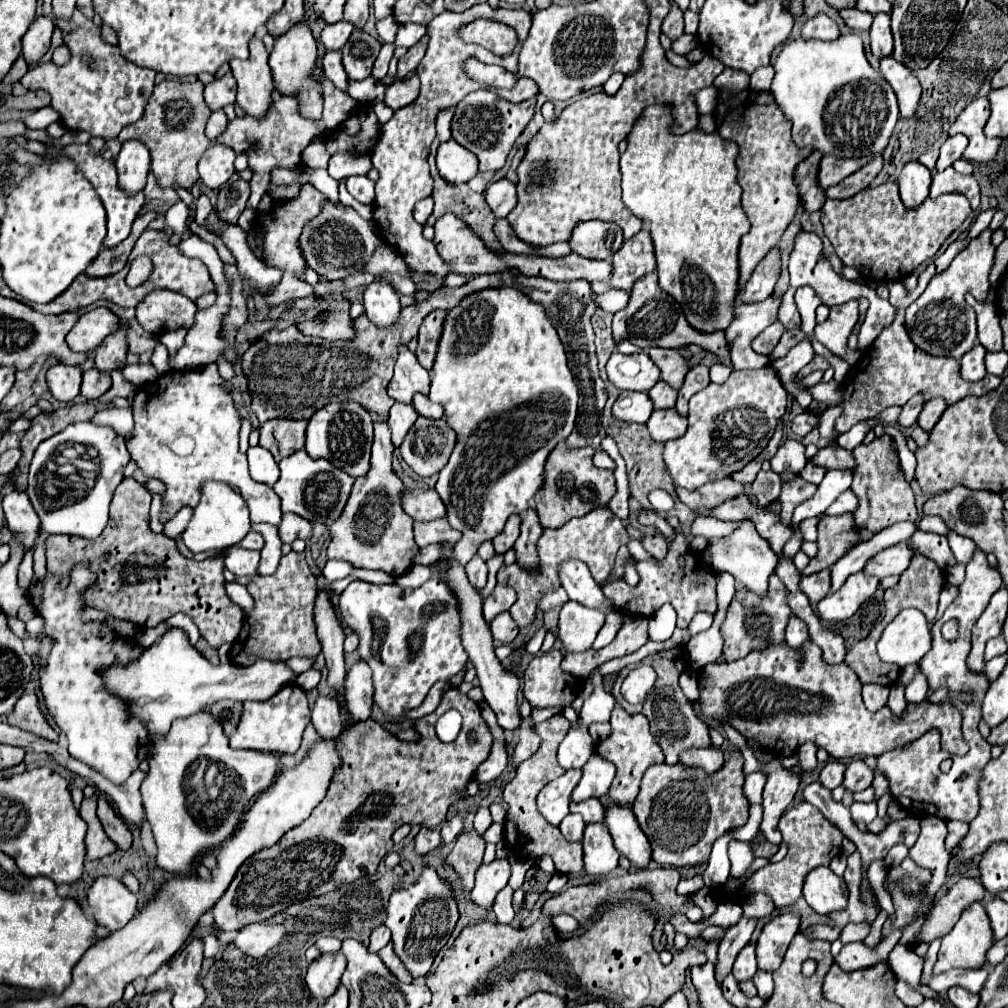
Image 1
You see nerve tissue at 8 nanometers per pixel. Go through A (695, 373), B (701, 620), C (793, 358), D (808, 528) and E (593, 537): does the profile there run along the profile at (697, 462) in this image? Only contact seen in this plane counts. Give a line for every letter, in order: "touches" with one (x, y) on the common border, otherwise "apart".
A: touches (693, 395)
B: apart
C: touches (777, 373)
D: apart
E: apart

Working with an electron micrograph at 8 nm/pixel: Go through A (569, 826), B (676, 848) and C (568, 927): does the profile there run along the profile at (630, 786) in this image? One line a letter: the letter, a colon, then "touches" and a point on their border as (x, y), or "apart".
A: apart
B: touches (641, 779)
C: apart

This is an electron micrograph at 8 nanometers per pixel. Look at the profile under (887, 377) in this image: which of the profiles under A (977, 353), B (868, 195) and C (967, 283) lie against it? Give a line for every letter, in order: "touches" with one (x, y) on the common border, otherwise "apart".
A: touches (964, 377)
B: touches (894, 280)
C: touches (922, 292)

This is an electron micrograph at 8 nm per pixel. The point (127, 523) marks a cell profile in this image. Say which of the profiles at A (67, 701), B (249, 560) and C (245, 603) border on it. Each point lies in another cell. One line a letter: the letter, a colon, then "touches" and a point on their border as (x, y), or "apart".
A: touches (89, 588)
B: touches (223, 559)
C: touches (230, 598)

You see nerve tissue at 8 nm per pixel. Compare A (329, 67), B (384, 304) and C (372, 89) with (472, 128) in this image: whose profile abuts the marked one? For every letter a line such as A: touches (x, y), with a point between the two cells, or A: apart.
A: apart
B: apart
C: apart

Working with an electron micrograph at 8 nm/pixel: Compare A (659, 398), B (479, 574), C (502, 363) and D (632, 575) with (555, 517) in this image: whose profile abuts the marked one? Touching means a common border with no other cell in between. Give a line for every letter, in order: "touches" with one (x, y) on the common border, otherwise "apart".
A: apart
B: apart
C: touches (544, 471)
D: apart

